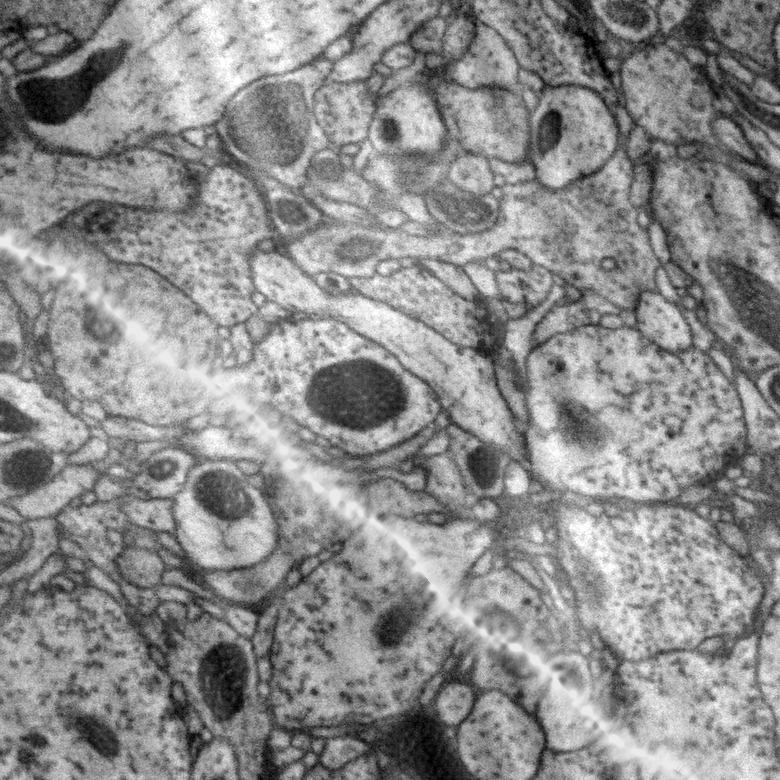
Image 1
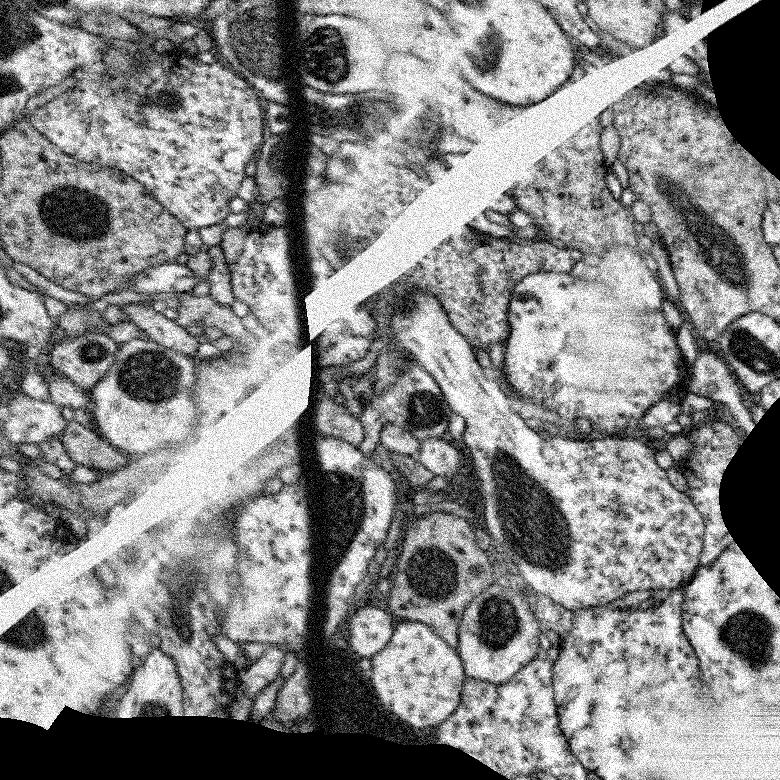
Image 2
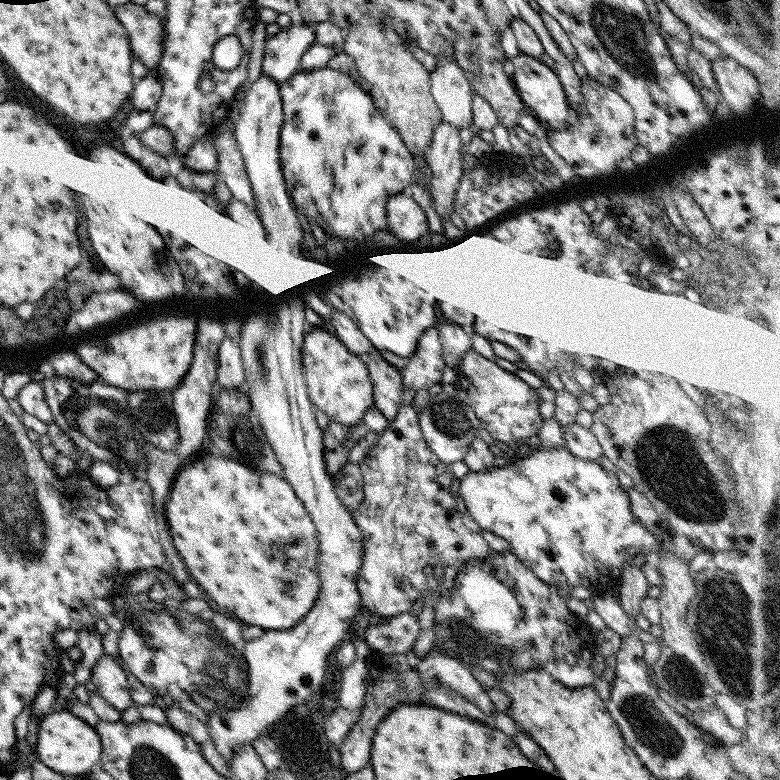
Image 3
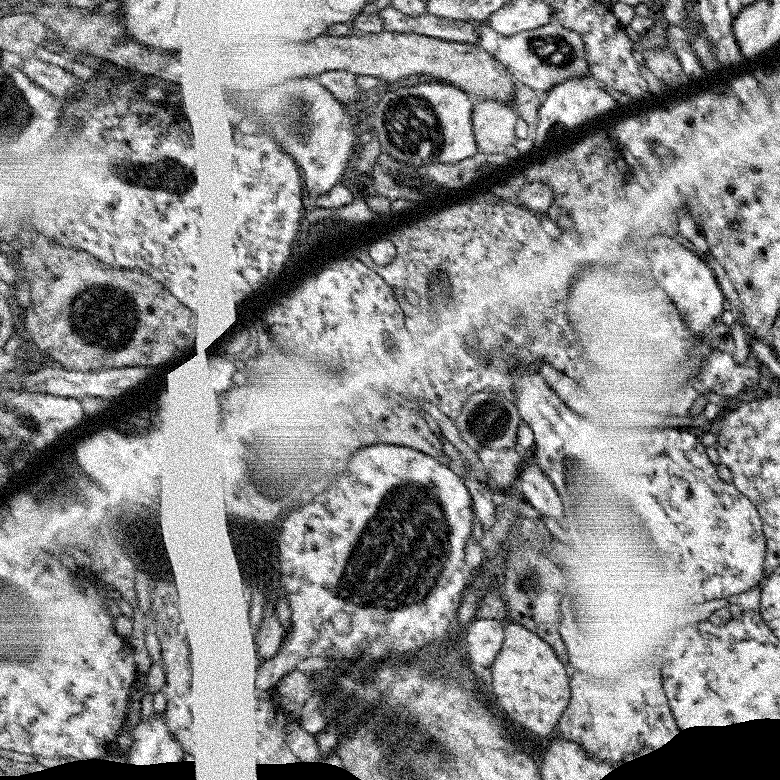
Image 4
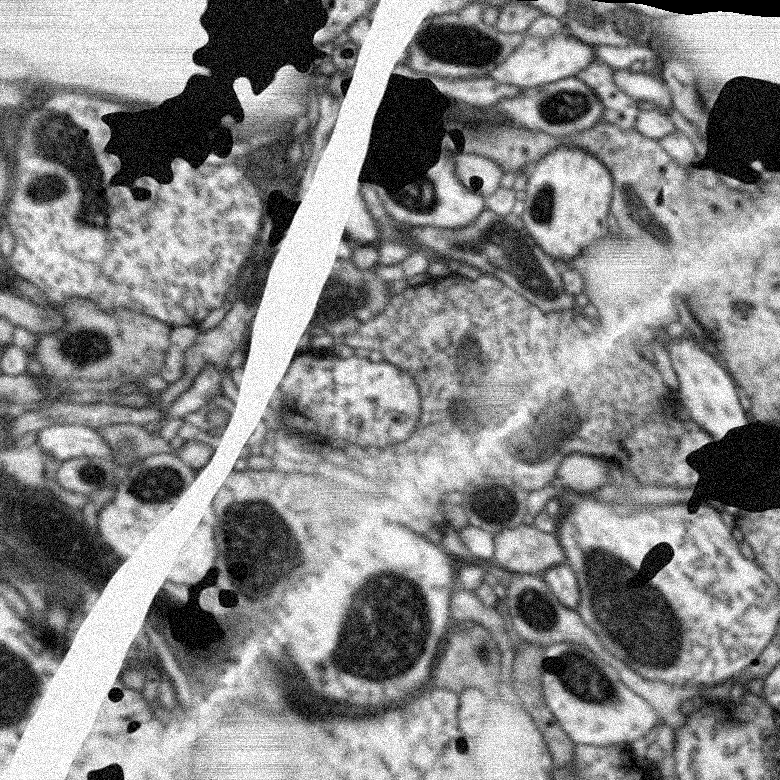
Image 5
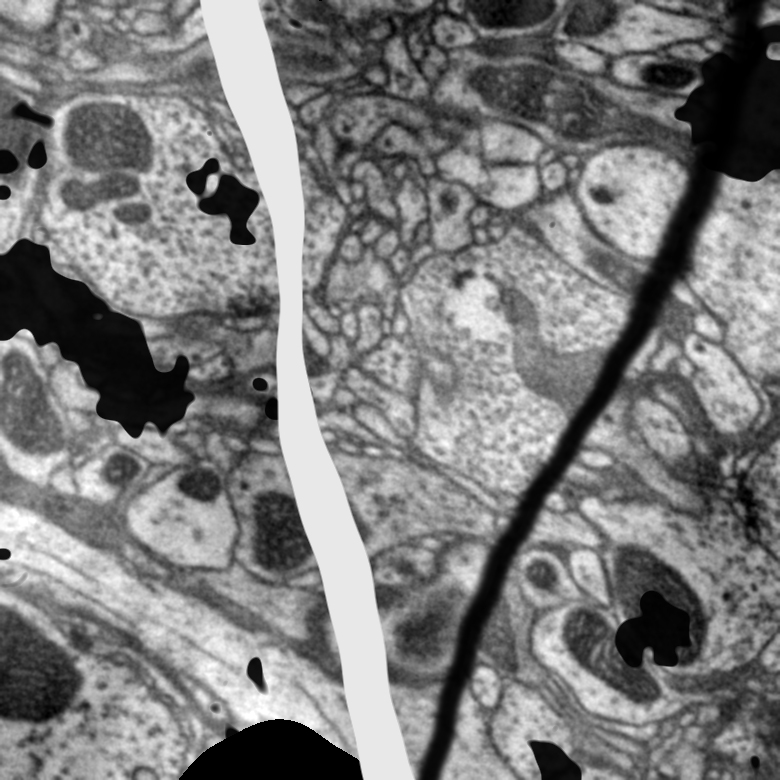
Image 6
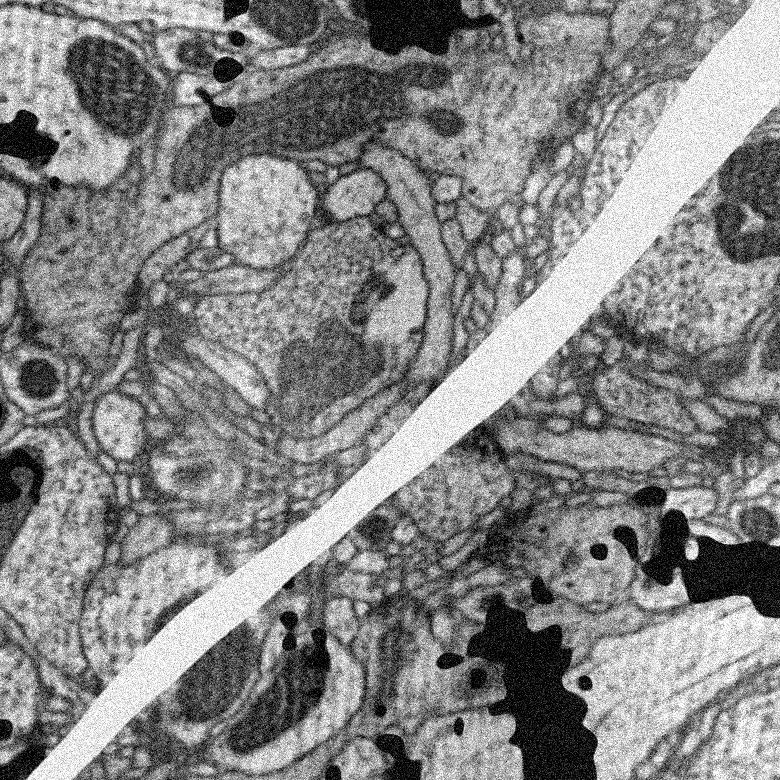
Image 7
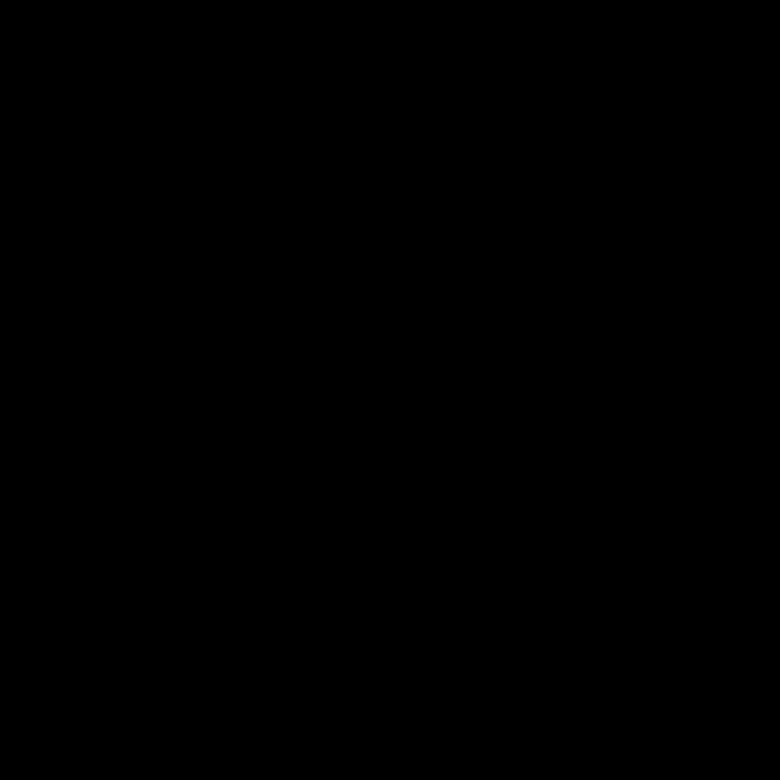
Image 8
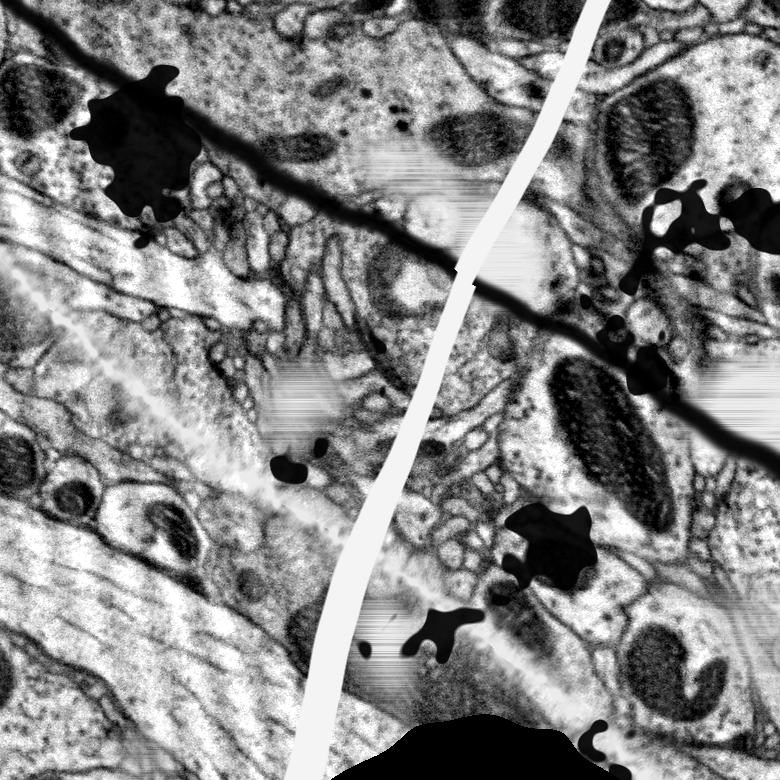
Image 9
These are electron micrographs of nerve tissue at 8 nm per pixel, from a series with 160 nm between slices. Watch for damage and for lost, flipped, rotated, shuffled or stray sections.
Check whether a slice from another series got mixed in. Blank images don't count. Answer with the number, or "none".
3

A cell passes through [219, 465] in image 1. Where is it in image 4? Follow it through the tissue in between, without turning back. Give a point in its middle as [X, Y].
[131, 440]

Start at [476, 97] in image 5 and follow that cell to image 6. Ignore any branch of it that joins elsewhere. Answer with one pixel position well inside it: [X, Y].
[585, 58]

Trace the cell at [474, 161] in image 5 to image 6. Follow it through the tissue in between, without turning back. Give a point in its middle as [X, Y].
[502, 143]

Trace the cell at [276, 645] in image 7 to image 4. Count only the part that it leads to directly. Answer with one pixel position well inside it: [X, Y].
[536, 485]

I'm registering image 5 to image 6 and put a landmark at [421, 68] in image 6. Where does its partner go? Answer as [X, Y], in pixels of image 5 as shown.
[324, 87]

